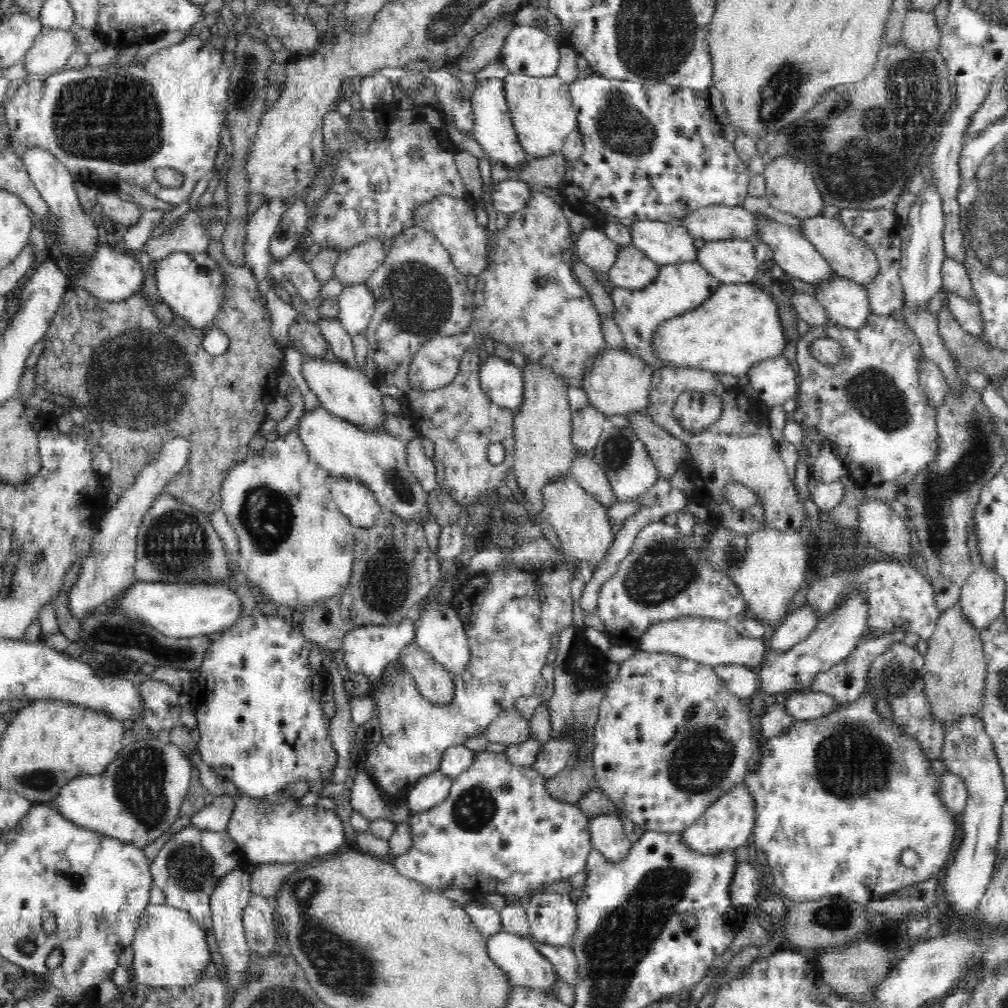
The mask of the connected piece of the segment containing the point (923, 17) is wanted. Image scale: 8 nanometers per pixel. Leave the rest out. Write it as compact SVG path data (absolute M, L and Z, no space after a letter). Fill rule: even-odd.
M910 9L902 25L902 42L916 52L937 52L940 48L941 30L936 26L933 12Z

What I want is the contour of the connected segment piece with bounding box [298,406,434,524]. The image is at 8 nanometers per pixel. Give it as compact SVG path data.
M318 406L305 411L298 420L298 434L308 455L314 463L326 469L336 479L356 479L365 484L375 494L383 509L397 514L404 521L426 524L433 520L428 507L428 496L407 463L407 441L394 438L384 429L360 428L330 414L324 407Z

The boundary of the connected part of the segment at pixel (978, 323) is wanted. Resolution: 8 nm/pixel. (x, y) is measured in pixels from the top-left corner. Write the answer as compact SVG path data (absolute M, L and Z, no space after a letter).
M948 290L943 292L944 304L947 304L947 308L951 311L954 319L962 326L962 329L974 337L982 336L984 324L977 302L962 299L962 296L948 292Z

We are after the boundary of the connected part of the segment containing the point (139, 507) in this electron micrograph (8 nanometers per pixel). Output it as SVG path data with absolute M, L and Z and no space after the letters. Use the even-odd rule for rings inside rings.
M176 437L163 444L157 452L157 457L152 459L137 479L122 493L118 502L109 510L103 511L100 515L96 532L93 534L93 541L89 555L82 560L80 573L75 583L71 587L68 595L68 608L74 619L81 619L90 614L92 610L101 608L106 602L114 600L122 594L124 588L128 588L130 584L134 584L135 574L134 566L136 562L135 548L137 544L137 532L140 524L145 516L145 512L152 506L158 495L162 494L164 484L168 484L172 480L172 476L176 476L178 471L182 470L188 456L190 456L190 441L186 437Z

